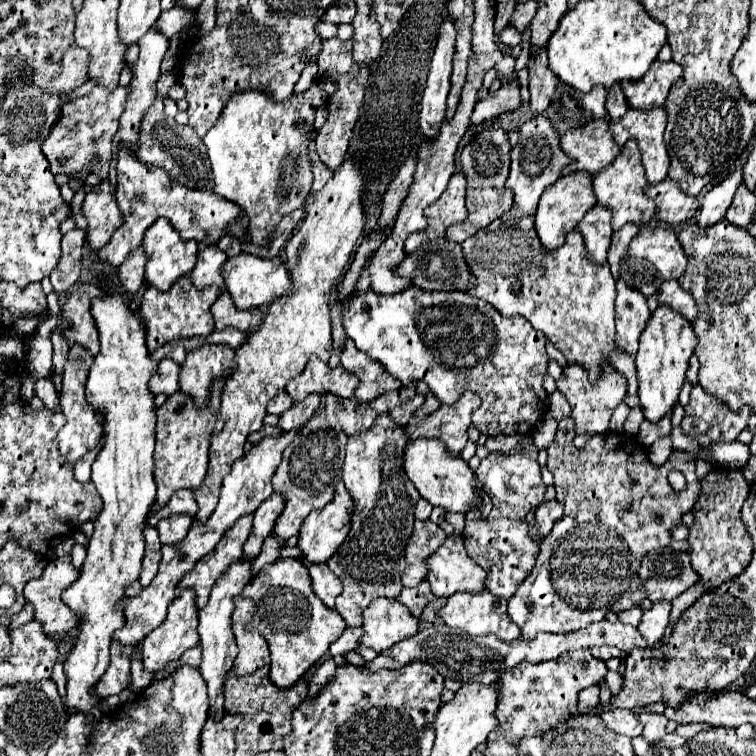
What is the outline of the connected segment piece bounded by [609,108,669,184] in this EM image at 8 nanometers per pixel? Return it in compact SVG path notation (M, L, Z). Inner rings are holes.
M653 108L653 110L627 110L625 116L621 116L615 122L609 122L609 130L613 138L617 140L619 146L623 146L629 138L635 138L643 156L643 168L647 174L649 184L657 184L667 178L669 170L669 154L663 144L663 130L665 130L665 110L663 108Z

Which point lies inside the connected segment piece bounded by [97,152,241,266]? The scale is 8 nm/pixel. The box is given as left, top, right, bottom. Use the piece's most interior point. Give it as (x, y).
(143, 194)

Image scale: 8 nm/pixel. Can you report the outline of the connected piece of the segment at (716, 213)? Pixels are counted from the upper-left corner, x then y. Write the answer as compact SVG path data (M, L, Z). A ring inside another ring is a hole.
M737 168L733 174L729 174L723 182L713 186L713 190L709 190L705 194L701 212L697 216L699 226L711 226L725 216L727 208L731 206L733 194L735 194L735 190L739 188L741 182L743 182L743 168Z

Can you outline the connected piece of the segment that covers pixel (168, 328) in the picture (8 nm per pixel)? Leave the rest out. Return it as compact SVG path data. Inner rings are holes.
M181 276L167 292L159 292L153 286L147 286L139 314L147 322L147 348L149 352L165 346L169 340L181 340L181 338L191 338L191 336L209 336L213 326L213 316L211 316L211 304L217 300L221 294L221 288L209 286L203 290L197 290L189 276Z

